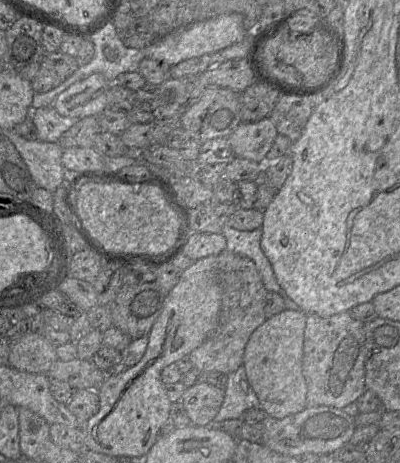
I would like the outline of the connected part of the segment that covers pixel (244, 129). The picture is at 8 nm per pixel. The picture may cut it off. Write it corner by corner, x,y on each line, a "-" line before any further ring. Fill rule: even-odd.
268,116
255,122
241,122
228,140
235,156
265,164
277,135
278,130

